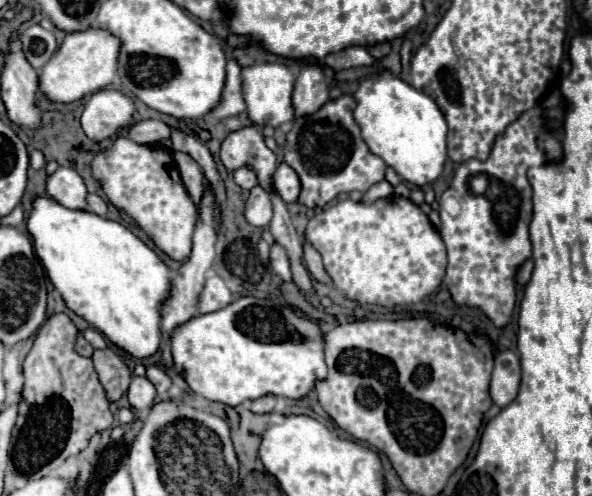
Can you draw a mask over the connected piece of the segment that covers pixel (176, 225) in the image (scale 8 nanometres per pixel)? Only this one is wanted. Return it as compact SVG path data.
M116 136L114 142L94 154L92 158L92 176L102 184L102 190L106 194L106 198L122 212L126 212L138 226L140 230L144 230L144 234L172 260L186 260L192 252L192 232L196 226L196 206L188 194L188 190L184 188L184 182L180 178L178 166L174 162L172 150L160 144L136 144L134 140L126 138L126 136Z

